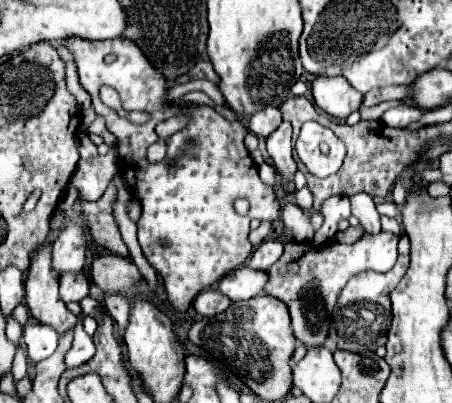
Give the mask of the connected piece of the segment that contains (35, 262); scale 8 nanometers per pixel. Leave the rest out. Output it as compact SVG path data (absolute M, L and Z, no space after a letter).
M51 242L41 244L31 252L29 276L25 282L25 300L29 314L53 326L59 334L75 326L77 316L71 314L59 296L59 274L51 266Z

